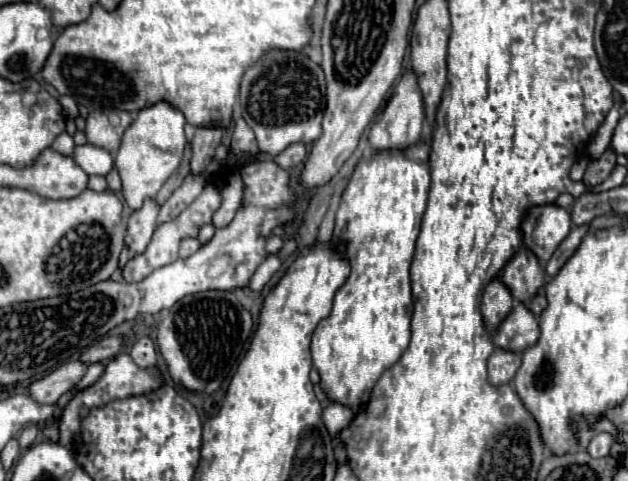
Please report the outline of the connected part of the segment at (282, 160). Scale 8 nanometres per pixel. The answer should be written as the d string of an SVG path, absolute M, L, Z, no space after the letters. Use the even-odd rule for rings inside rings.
M294 143L294 145L286 147L278 157L274 157L274 161L276 161L280 167L290 169L292 165L296 165L296 163L304 161L304 159L306 159L306 155L308 155L306 145L304 145L304 143Z

